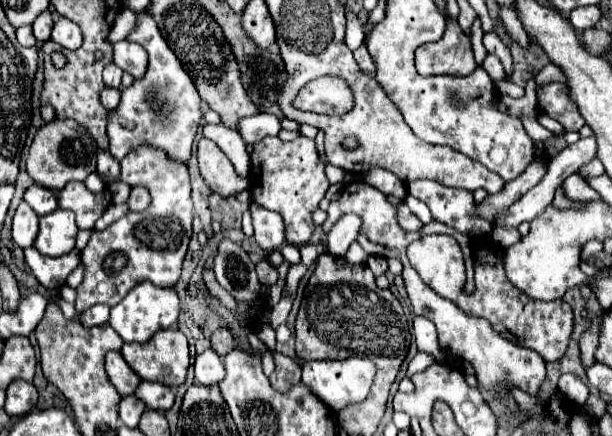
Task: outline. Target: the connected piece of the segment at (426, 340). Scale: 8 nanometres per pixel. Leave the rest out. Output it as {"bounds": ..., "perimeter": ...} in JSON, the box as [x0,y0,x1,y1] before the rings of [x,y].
{"bounds":[413,317,447,363],"perimeter":[[[413,317],[413,334],[419,353],[427,353],[435,359],[435,363],[447,361],[445,353],[439,347],[437,341],[437,329],[435,325],[425,317]]]}

